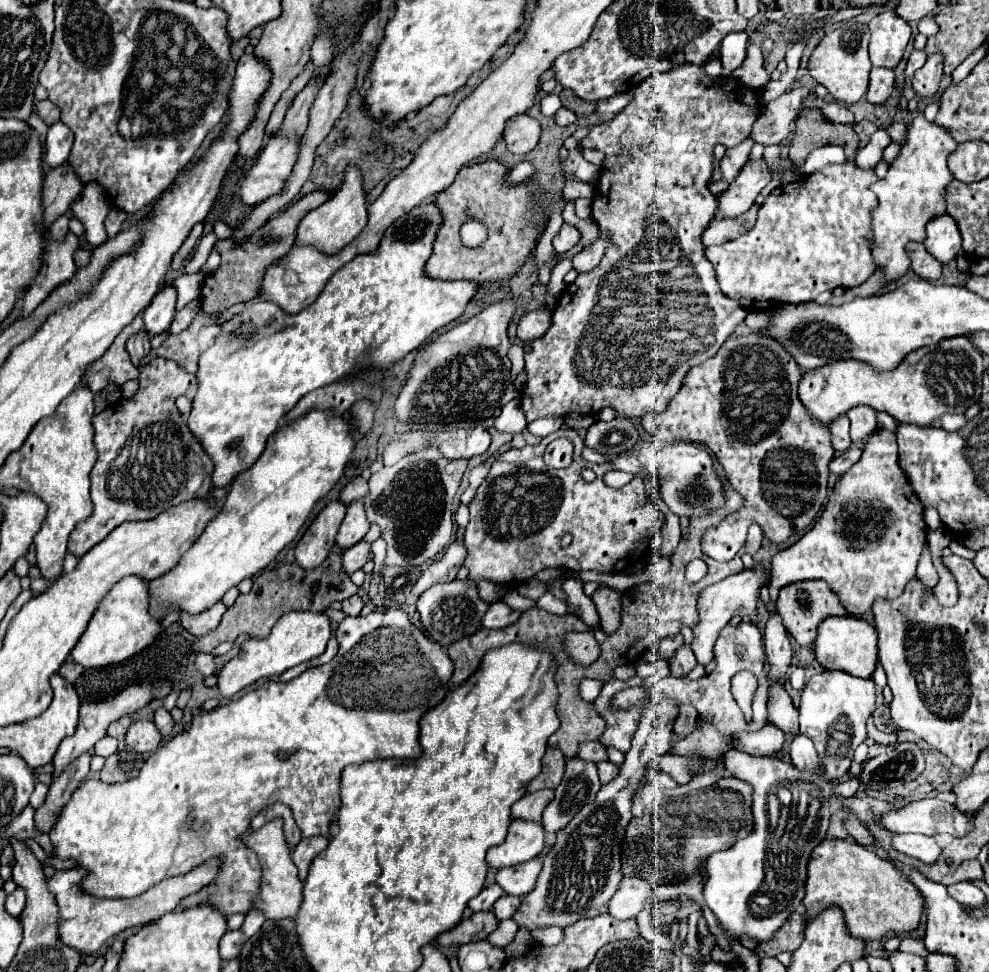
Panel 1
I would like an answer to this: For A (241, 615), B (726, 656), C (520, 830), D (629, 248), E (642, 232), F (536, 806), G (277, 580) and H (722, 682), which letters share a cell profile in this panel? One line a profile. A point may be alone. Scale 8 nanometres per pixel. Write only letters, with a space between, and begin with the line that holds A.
A G
B H
C
D E
F

